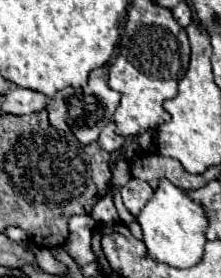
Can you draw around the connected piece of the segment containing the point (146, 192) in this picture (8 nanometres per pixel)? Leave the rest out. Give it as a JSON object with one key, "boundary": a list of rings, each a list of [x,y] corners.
{"boundary":[[[131,178],[123,188],[121,188],[121,198],[127,210],[137,216],[141,208],[147,204],[147,200],[153,196],[153,190],[147,182],[141,182],[139,178]]]}

